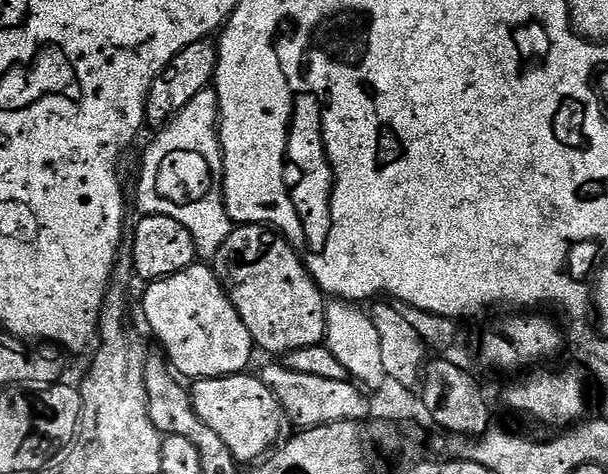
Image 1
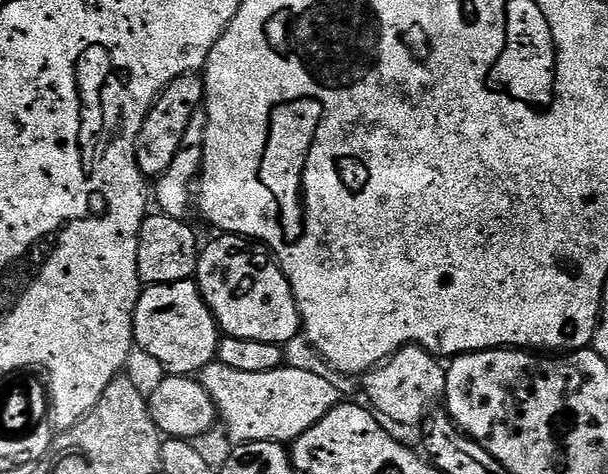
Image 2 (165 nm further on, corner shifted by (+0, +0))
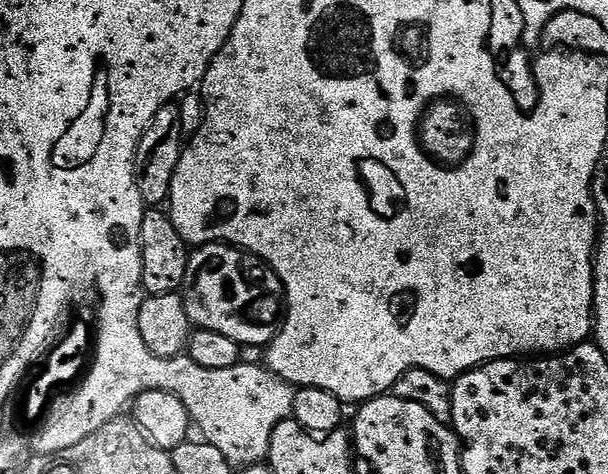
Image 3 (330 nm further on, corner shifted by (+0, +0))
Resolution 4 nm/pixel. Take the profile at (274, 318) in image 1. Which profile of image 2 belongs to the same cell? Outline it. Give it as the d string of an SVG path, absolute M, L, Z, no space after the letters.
M220 234L217 237L217 240L203 245L200 261L196 263L194 279L221 333L224 336L250 338L254 342L270 342L281 346L290 343L295 336L301 335L300 311L292 293L292 287L271 251L265 245L250 240L246 236Z

